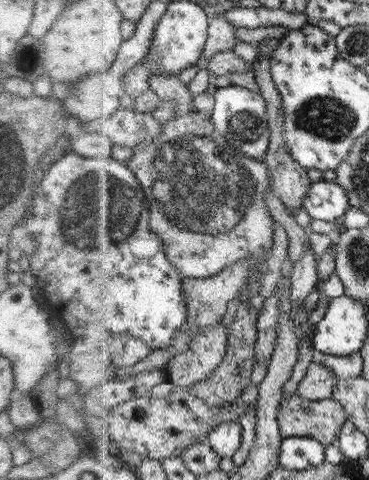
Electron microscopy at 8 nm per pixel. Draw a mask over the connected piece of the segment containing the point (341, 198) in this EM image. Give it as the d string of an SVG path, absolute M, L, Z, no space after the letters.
M337 181L314 182L305 199L305 209L313 219L336 222L349 209L349 194Z

